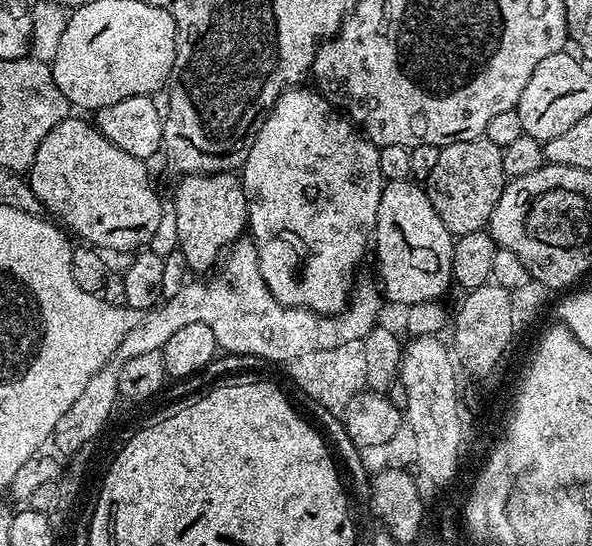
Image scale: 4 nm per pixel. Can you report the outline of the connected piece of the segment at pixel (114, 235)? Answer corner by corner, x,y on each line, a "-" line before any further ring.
68,116
59,122
41,140
41,148
37,148
37,156
33,160
29,171
29,181
37,200
42,204
44,211
64,231
73,233
86,245
107,250
138,251
146,247
147,242
159,230
163,222
163,206
159,203
159,194
147,175
144,159
129,156
129,152
121,152
117,144
109,144
101,136
99,129
90,121
83,118

